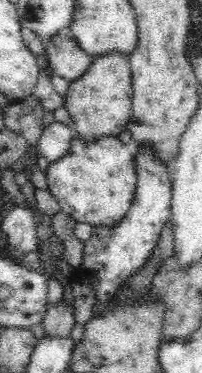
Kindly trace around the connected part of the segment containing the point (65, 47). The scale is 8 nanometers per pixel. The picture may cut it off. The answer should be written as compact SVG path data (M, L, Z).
M64 32L45 44L45 53L52 73L67 82L75 82L85 75L94 60L94 56L78 48L73 36L67 37Z

